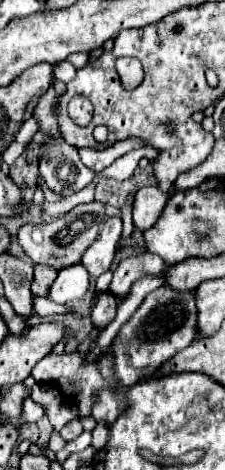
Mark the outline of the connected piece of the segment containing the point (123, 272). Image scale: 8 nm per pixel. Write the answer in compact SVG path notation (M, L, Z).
M144 252L130 256L118 264L114 270L114 278L110 284L110 292L116 298L126 298L130 294L130 286L134 280L146 276L146 274L160 274L162 272L162 260L156 254Z

